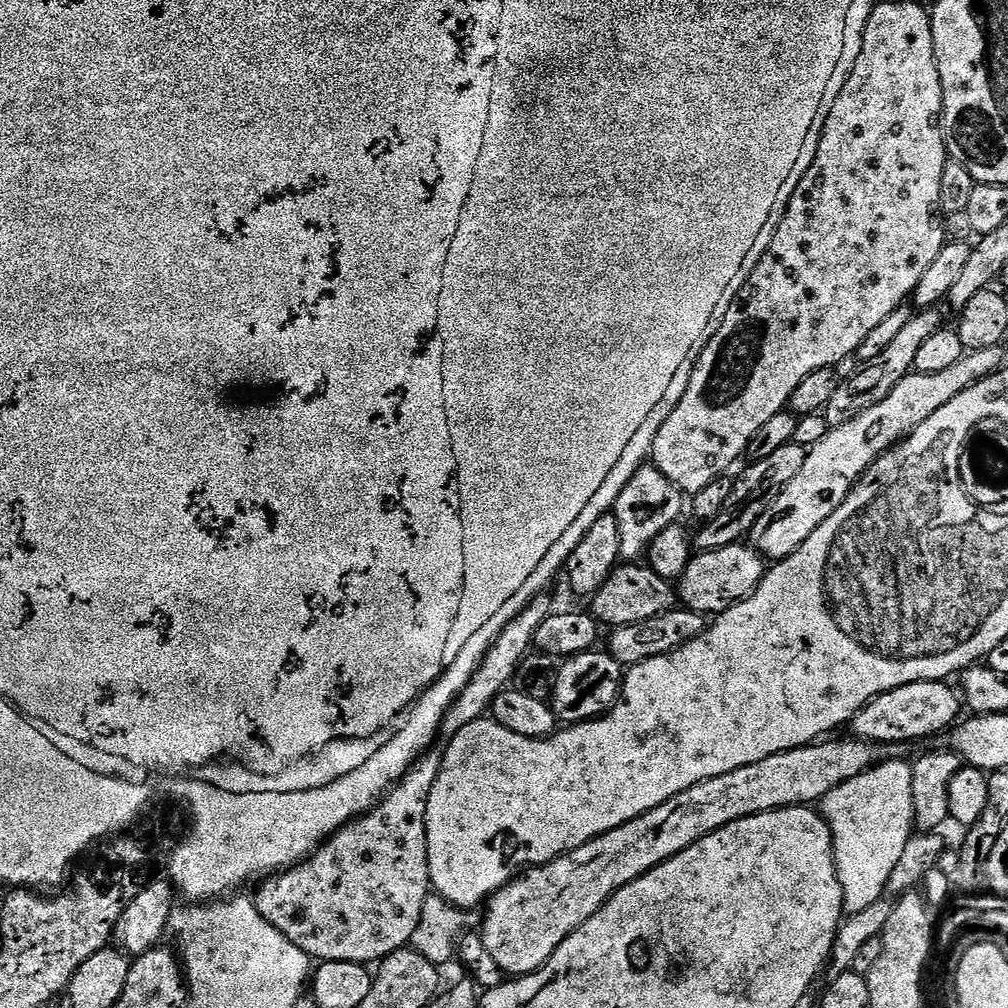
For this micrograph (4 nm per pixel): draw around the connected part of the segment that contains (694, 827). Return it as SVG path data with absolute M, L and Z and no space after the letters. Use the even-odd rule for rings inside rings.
M828 738L823 742L790 750L786 756L788 760L793 760L793 764L780 764L784 762L774 762L773 758L762 758L762 762L754 762L750 766L730 770L730 774L722 774L718 778L710 778L706 782L690 786L690 790L682 790L682 794L670 798L662 806L578 846L572 852L564 853L557 860L521 871L486 904L488 913L484 916L482 939L494 962L501 971L512 978L535 972L550 959L556 947L571 932L577 932L618 890L642 878L647 872L654 870L662 862L674 858L682 850L694 846L694 842L714 834L714 830L722 830L722 826L730 826L730 822L738 822L754 814L773 812L779 808L815 805L823 796L830 794L832 788L842 786L842 782L850 782L850 778L858 778L858 774L876 767L885 760L903 760L909 755L907 752L910 750L908 744L874 744L859 738L832 739L836 738Z

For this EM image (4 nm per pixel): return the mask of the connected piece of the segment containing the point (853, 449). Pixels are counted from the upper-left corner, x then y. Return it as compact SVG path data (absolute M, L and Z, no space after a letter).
M999 344L986 350L965 351L954 366L946 370L938 370L938 374L909 374L890 390L890 394L882 402L870 406L870 410L857 412L855 416L845 419L845 424L829 427L828 432L817 444L807 449L802 470L790 478L790 482L779 493L777 512L772 521L761 527L758 548L769 561L779 562L790 554L794 554L842 506L856 481L867 472L868 468L879 456L890 448L896 447L905 436L908 436L930 414L942 410L950 398L958 398L962 390L974 386L980 380L993 376L1005 367L1004 351Z

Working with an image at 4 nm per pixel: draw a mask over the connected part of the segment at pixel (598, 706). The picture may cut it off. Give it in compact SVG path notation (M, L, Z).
M606 650L569 656L557 667L550 705L553 714L569 725L583 724L607 713L620 698L622 665Z

